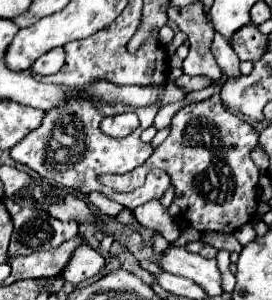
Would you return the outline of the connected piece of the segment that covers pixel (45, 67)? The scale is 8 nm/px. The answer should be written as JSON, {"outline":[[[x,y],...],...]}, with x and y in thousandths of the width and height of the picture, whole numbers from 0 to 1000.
{"outline":[[[199,160],[199,167],[154,180],[118,213],[118,240],[154,247],[154,253],[176,253],[176,247],[206,247],[228,220],[235,220],[235,167],[228,160]]]}

